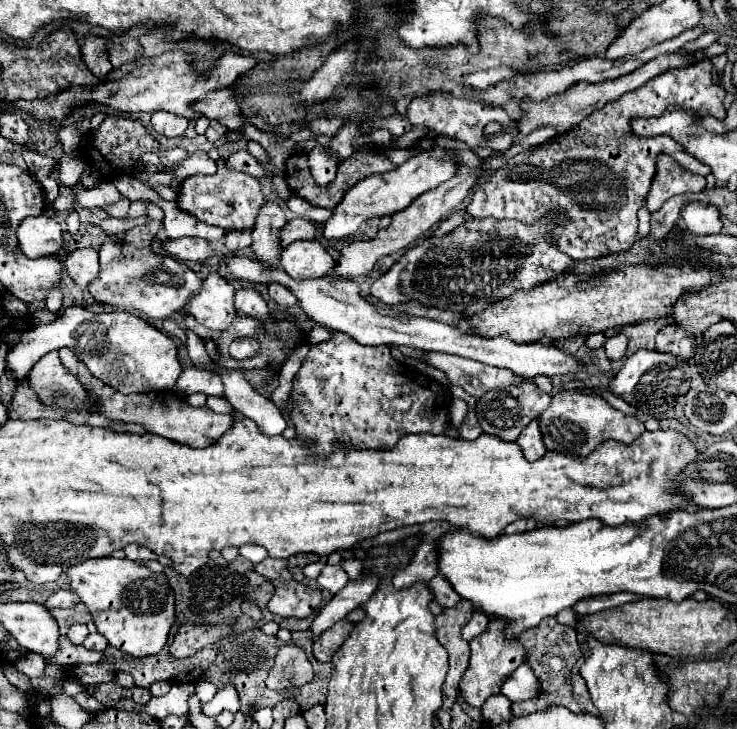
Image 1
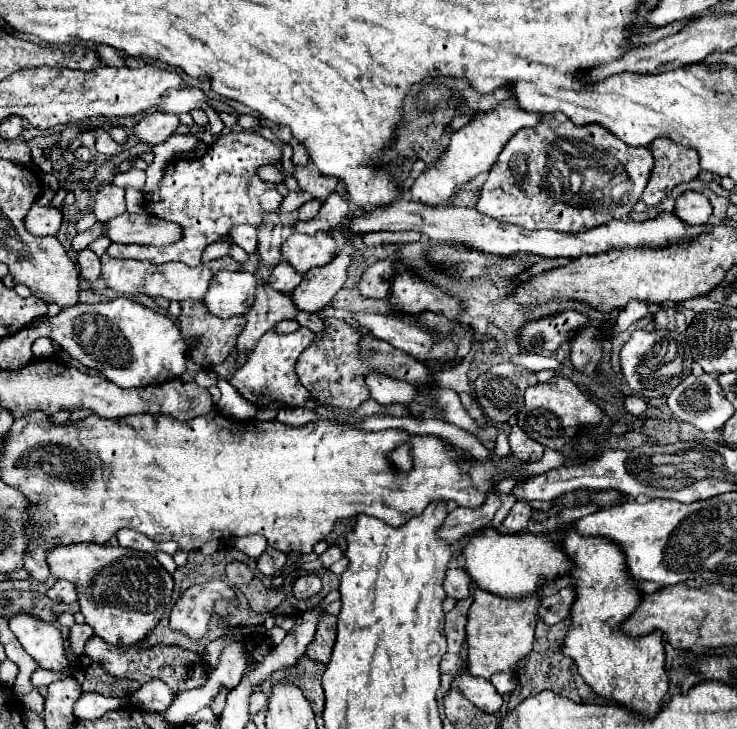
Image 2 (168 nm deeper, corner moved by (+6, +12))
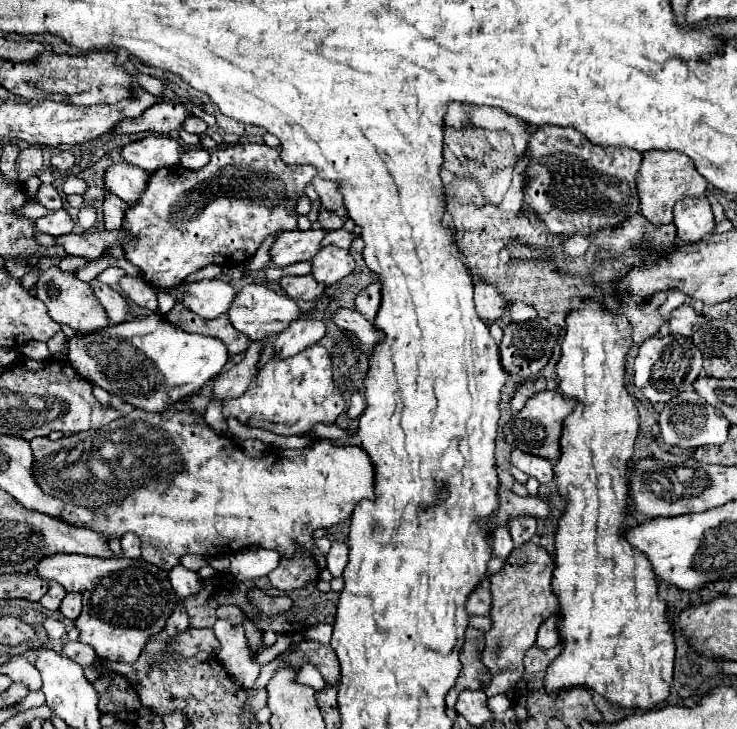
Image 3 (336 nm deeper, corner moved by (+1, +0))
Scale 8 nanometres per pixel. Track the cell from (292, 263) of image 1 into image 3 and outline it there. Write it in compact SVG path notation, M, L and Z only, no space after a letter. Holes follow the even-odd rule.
M324 246L312 258L312 276L324 286L336 284L344 276L348 276L352 270L354 270L354 258L350 256L348 250Z

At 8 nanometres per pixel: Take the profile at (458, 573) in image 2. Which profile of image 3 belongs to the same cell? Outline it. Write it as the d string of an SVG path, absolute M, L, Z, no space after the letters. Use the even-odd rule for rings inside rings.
M478 586L466 600L466 610L468 614L476 614L476 616L488 616L490 612L490 590L488 588L482 588Z

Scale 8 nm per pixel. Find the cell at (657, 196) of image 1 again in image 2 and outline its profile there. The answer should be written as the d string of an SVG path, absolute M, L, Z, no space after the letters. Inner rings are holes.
M659 136L651 142L651 152L655 158L655 166L641 194L641 200L647 206L657 206L671 194L675 186L695 180L701 166L699 154L693 152L693 148L675 144L671 138L665 136Z

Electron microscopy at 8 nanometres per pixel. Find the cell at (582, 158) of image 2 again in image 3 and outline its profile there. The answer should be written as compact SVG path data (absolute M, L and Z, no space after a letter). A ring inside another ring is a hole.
M538 126L526 156L526 182L522 210L544 222L548 232L558 236L590 236L606 226L616 228L638 214L636 176L642 166L642 152L630 148L604 148L590 144L574 128Z

